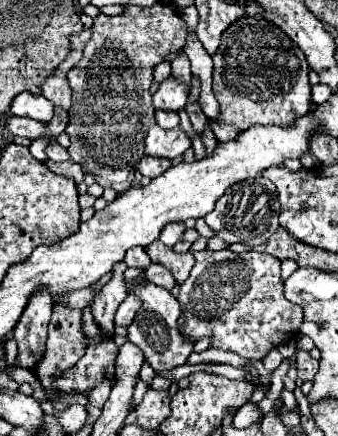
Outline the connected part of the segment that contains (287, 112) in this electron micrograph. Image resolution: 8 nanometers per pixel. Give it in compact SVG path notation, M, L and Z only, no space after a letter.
M255 17L239 19L223 33L223 43L213 63L213 93L221 105L219 123L237 125L243 131L253 125L291 127L293 119L309 111L307 59L277 25Z

